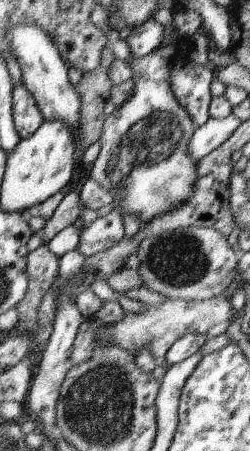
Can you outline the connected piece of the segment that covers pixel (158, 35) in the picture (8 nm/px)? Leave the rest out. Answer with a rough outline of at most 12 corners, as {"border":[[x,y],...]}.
{"border":[[150,18],[126,38],[132,58],[160,46],[164,26]]}

